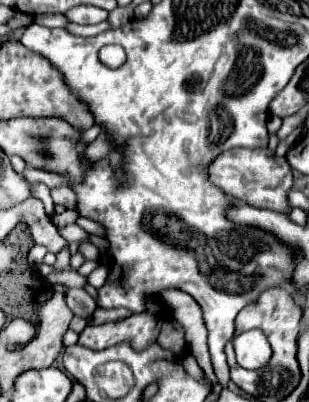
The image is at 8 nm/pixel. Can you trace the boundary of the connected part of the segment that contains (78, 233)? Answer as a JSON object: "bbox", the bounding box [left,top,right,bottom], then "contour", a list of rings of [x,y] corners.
{"bbox":[58,224,86,242],"contour":[[[68,224],[68,226],[64,226],[64,228],[58,228],[58,230],[60,230],[60,232],[62,232],[62,236],[64,236],[64,238],[68,238],[70,242],[84,240],[84,236],[86,236],[84,228],[80,228],[78,224]]]}

